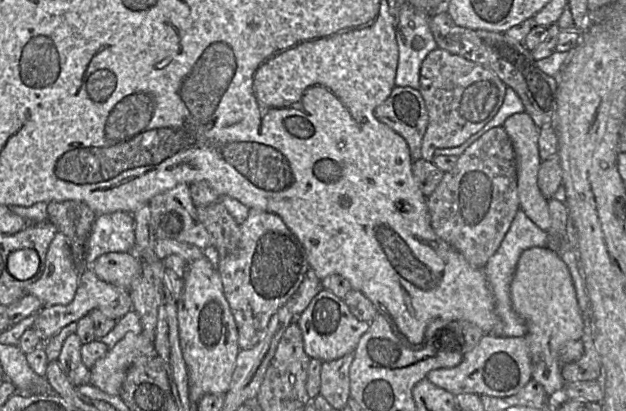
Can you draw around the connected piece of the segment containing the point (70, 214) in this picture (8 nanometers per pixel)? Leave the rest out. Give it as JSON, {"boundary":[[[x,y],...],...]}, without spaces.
{"boundary":[[[77,200],[51,201],[47,203],[47,213],[47,221],[66,235],[78,270],[88,268],[84,262],[85,243],[97,214],[87,204]]]}

